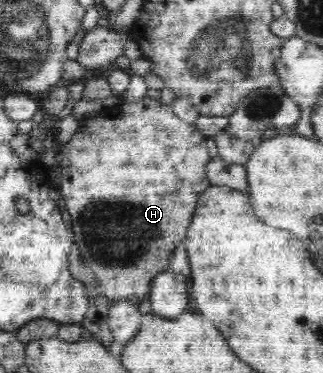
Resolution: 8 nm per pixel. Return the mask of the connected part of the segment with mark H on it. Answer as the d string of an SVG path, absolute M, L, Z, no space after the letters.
M145 96L137 101L114 101L112 104L105 105L101 115L87 117L84 121L79 122L76 132L61 149L61 155L63 156L60 165L62 167L62 181L58 189L61 197L65 199L65 209L67 209L69 217L71 217L71 221L73 221L71 231L75 235L75 245L81 251L83 263L95 275L95 279L100 285L100 294L107 298L110 303L127 300L137 306L138 303L143 301L143 297L149 294L151 281L155 279L155 276L168 270L171 253L175 251L175 247L179 243L183 243L186 239L187 229L189 229L191 217L195 215L199 195L210 186L206 174L206 165L212 158L207 151L206 138L202 132L197 130L196 124L179 119L171 105L166 105L161 100L154 100Z

